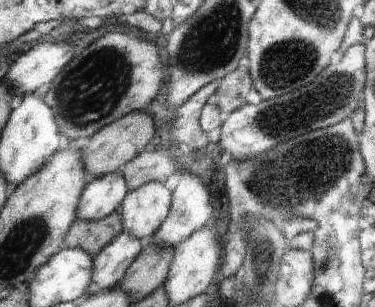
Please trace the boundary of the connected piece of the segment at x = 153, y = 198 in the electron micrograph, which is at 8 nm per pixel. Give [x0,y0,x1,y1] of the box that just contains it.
[121,181,171,241]

